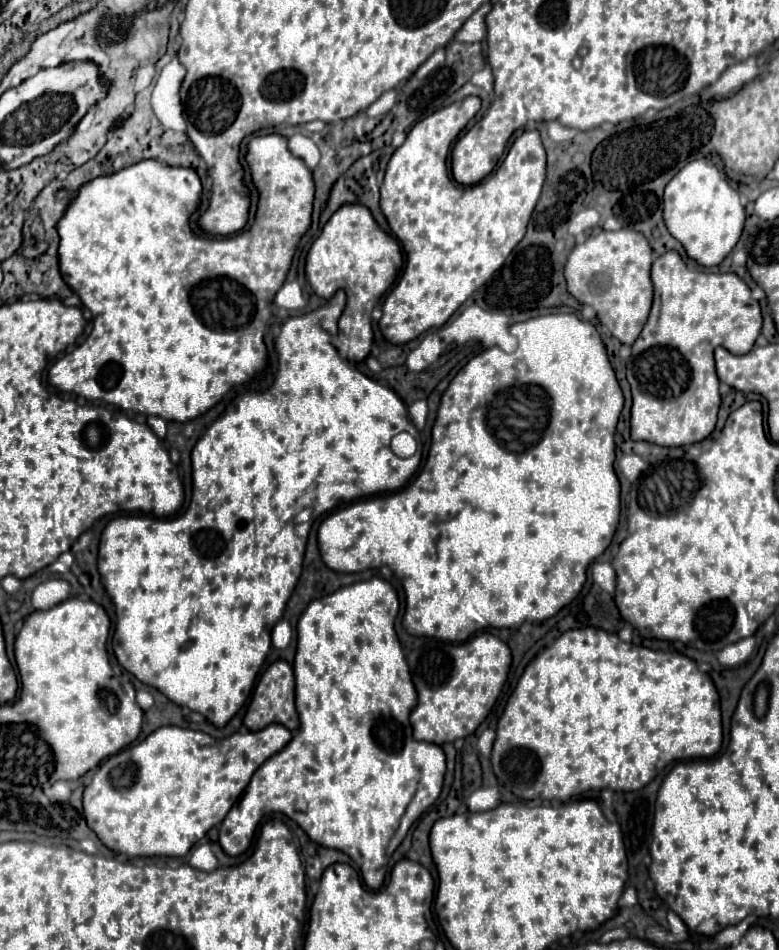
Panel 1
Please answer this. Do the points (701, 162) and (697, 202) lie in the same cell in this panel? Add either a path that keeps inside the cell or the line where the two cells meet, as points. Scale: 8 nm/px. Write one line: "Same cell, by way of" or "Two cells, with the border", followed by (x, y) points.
Same cell, by way of (695, 184)

